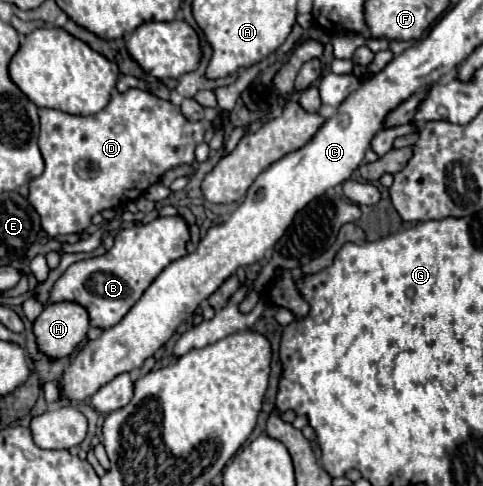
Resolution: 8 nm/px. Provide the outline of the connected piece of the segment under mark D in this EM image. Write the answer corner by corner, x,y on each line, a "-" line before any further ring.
138,88
126,90
124,94
114,90
108,106
92,116
70,116
60,110
42,108
38,146
46,168
42,176
30,182
28,200
40,214
42,228
50,236
80,234
90,226
90,218
94,214
138,200
166,170
194,162
194,150
200,142
204,142
204,130
206,126
202,122
188,120
172,102
160,100

